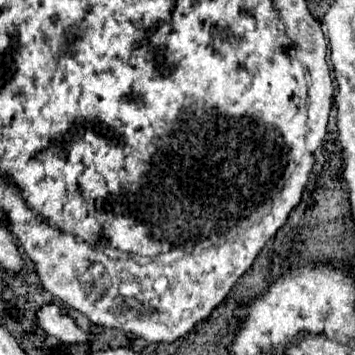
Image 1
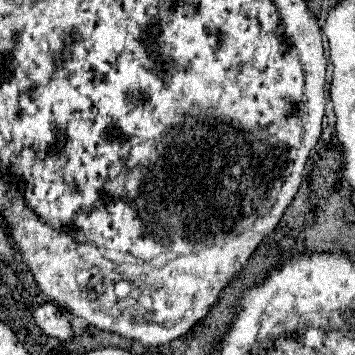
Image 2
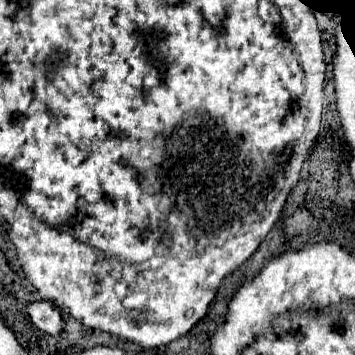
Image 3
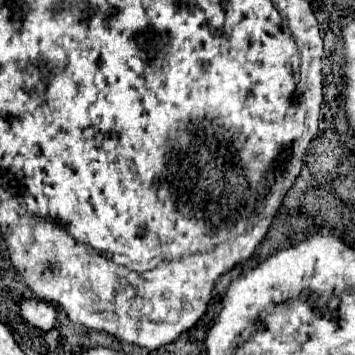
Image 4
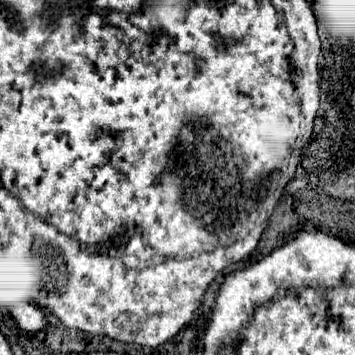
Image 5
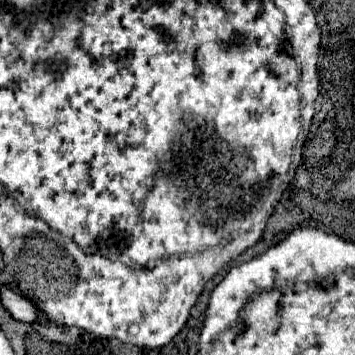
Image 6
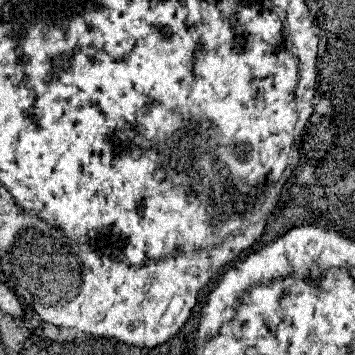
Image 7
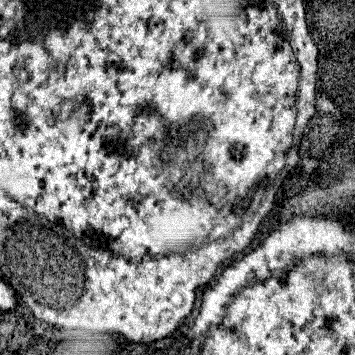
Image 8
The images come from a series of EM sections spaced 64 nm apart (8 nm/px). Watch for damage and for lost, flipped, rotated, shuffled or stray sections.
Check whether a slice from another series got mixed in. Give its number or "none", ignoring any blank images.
none

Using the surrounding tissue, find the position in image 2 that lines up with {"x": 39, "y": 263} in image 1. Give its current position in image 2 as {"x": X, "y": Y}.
{"x": 40, "y": 263}

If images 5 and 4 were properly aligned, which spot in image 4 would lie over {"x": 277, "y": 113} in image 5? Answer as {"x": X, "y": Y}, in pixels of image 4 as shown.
{"x": 280, "y": 115}

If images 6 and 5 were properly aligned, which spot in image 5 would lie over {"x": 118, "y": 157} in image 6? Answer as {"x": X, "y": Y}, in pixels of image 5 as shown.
{"x": 123, "y": 154}

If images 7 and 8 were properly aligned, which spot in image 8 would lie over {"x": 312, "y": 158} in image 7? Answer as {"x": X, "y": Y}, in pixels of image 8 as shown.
{"x": 314, "y": 160}

